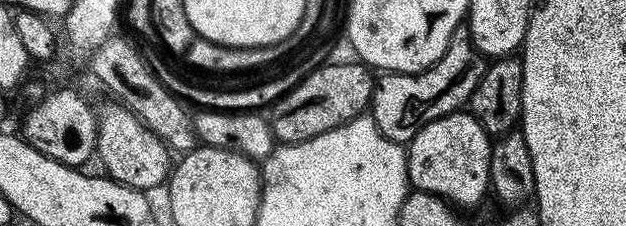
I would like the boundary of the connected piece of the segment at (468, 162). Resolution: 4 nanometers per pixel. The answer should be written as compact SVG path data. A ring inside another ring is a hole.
M464 109L439 116L407 144L407 172L413 190L434 194L454 208L477 206L490 193L491 156L494 143L474 114Z

